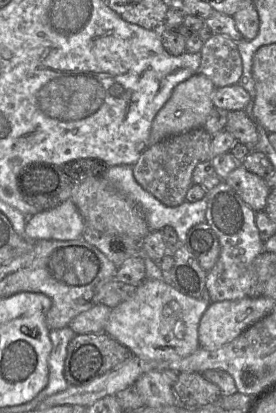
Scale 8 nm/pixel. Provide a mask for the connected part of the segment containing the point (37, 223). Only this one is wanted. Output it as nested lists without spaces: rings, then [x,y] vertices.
[[[72,199],[27,217],[25,237],[40,240],[74,240],[81,238],[86,223]]]

